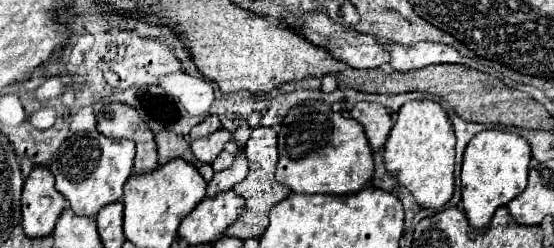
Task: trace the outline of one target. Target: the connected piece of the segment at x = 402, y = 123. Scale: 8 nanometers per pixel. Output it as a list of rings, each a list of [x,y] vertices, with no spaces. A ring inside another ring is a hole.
[[[408,101],[394,117],[394,127],[384,145],[384,167],[414,195],[420,207],[440,209],[454,191],[454,143],[452,123],[438,103]]]

